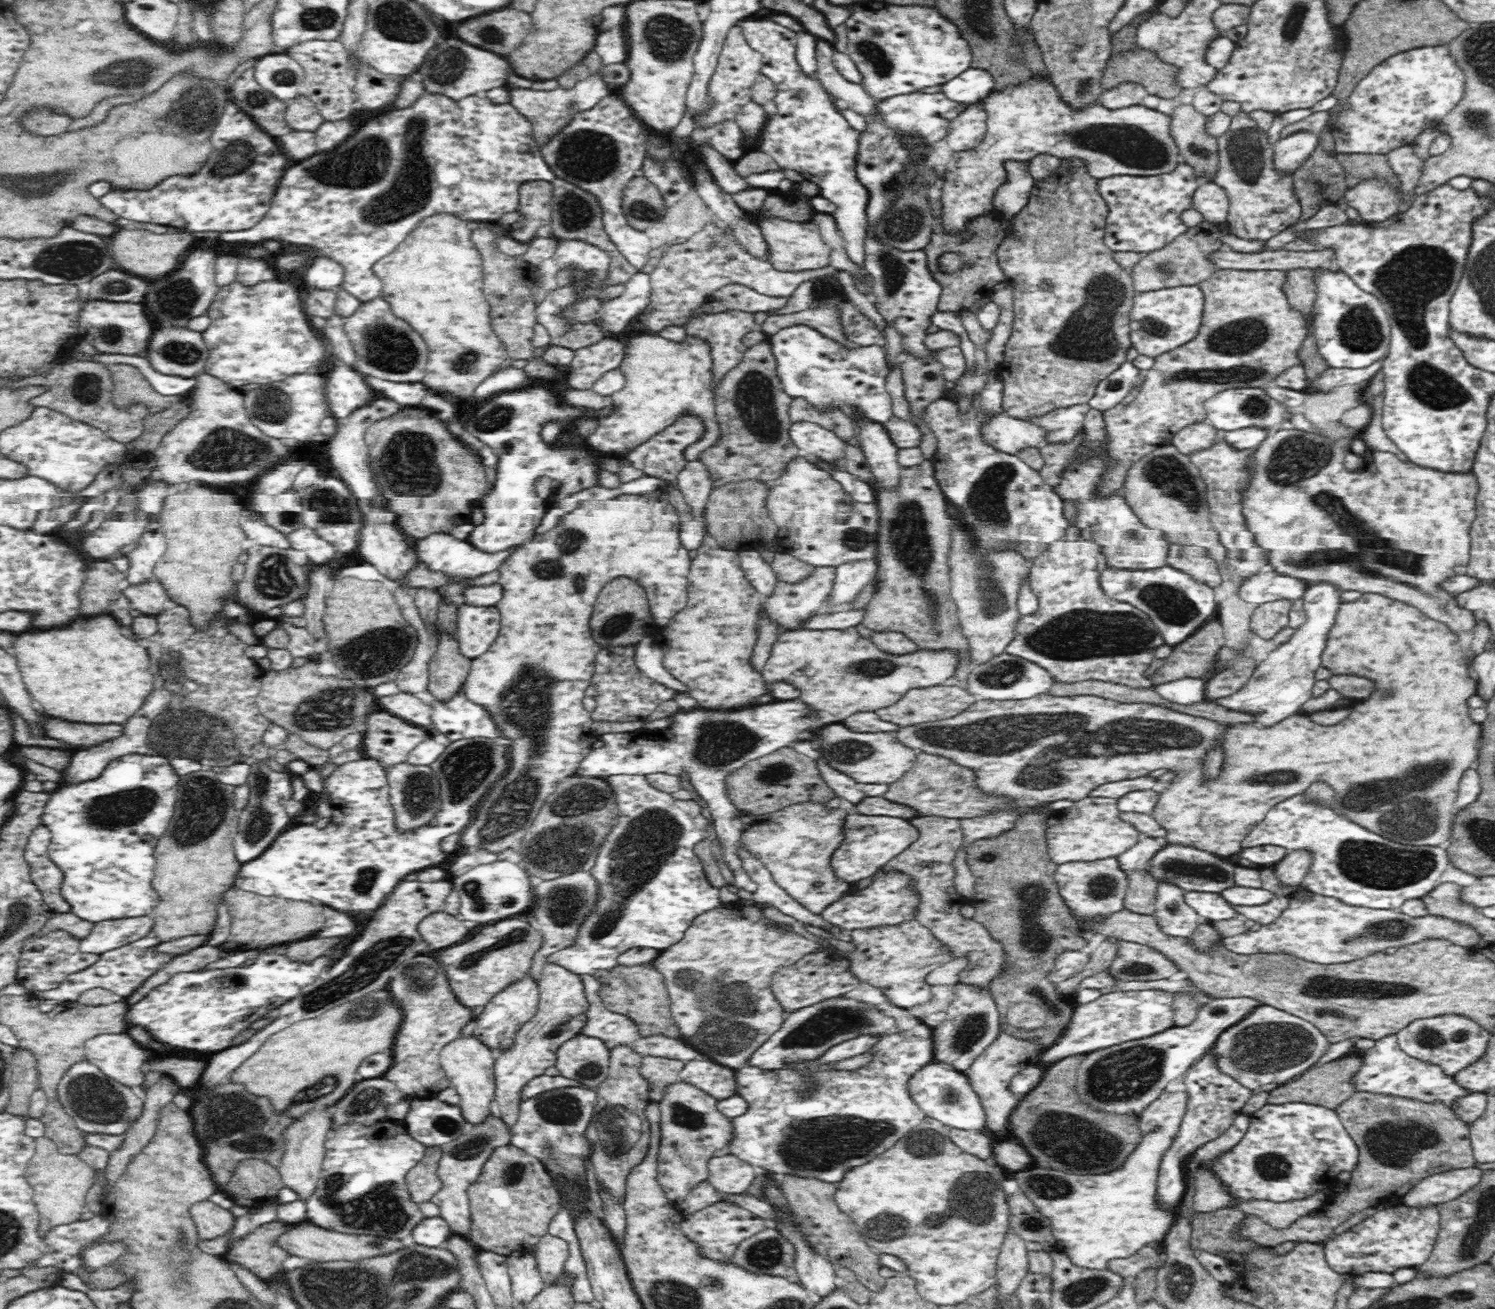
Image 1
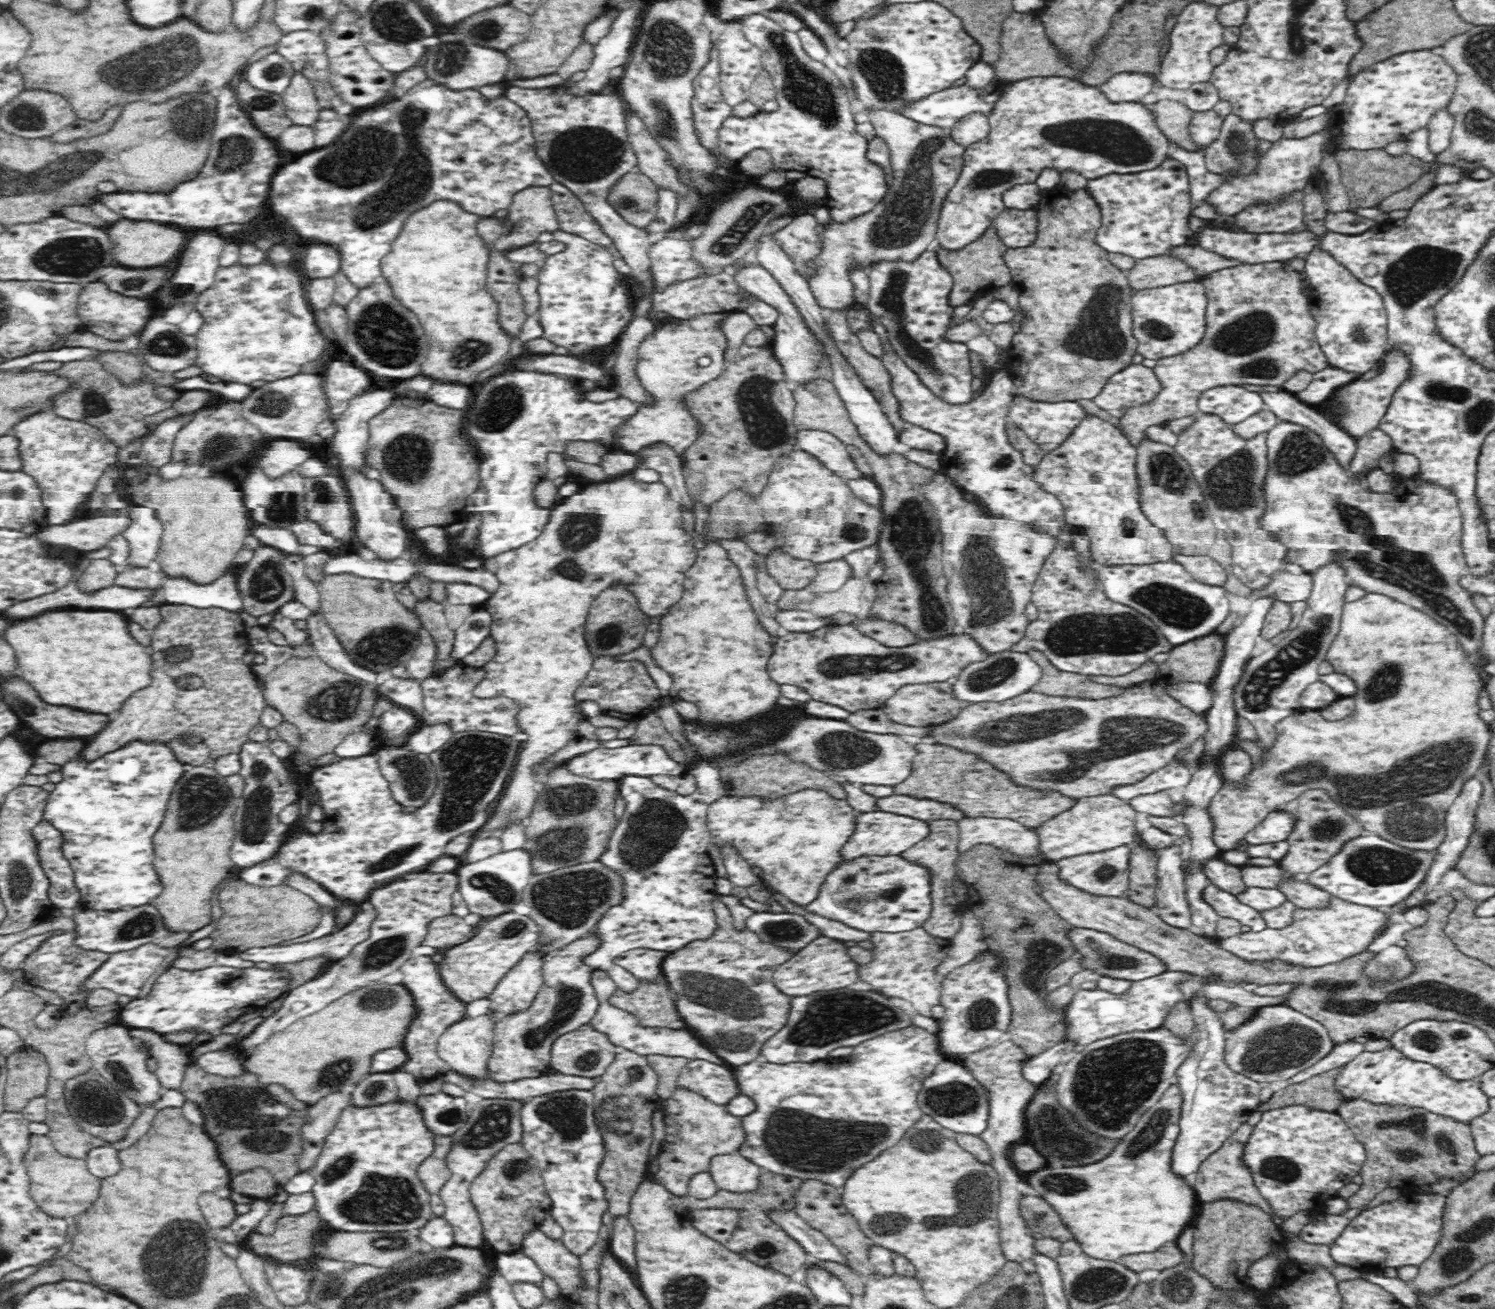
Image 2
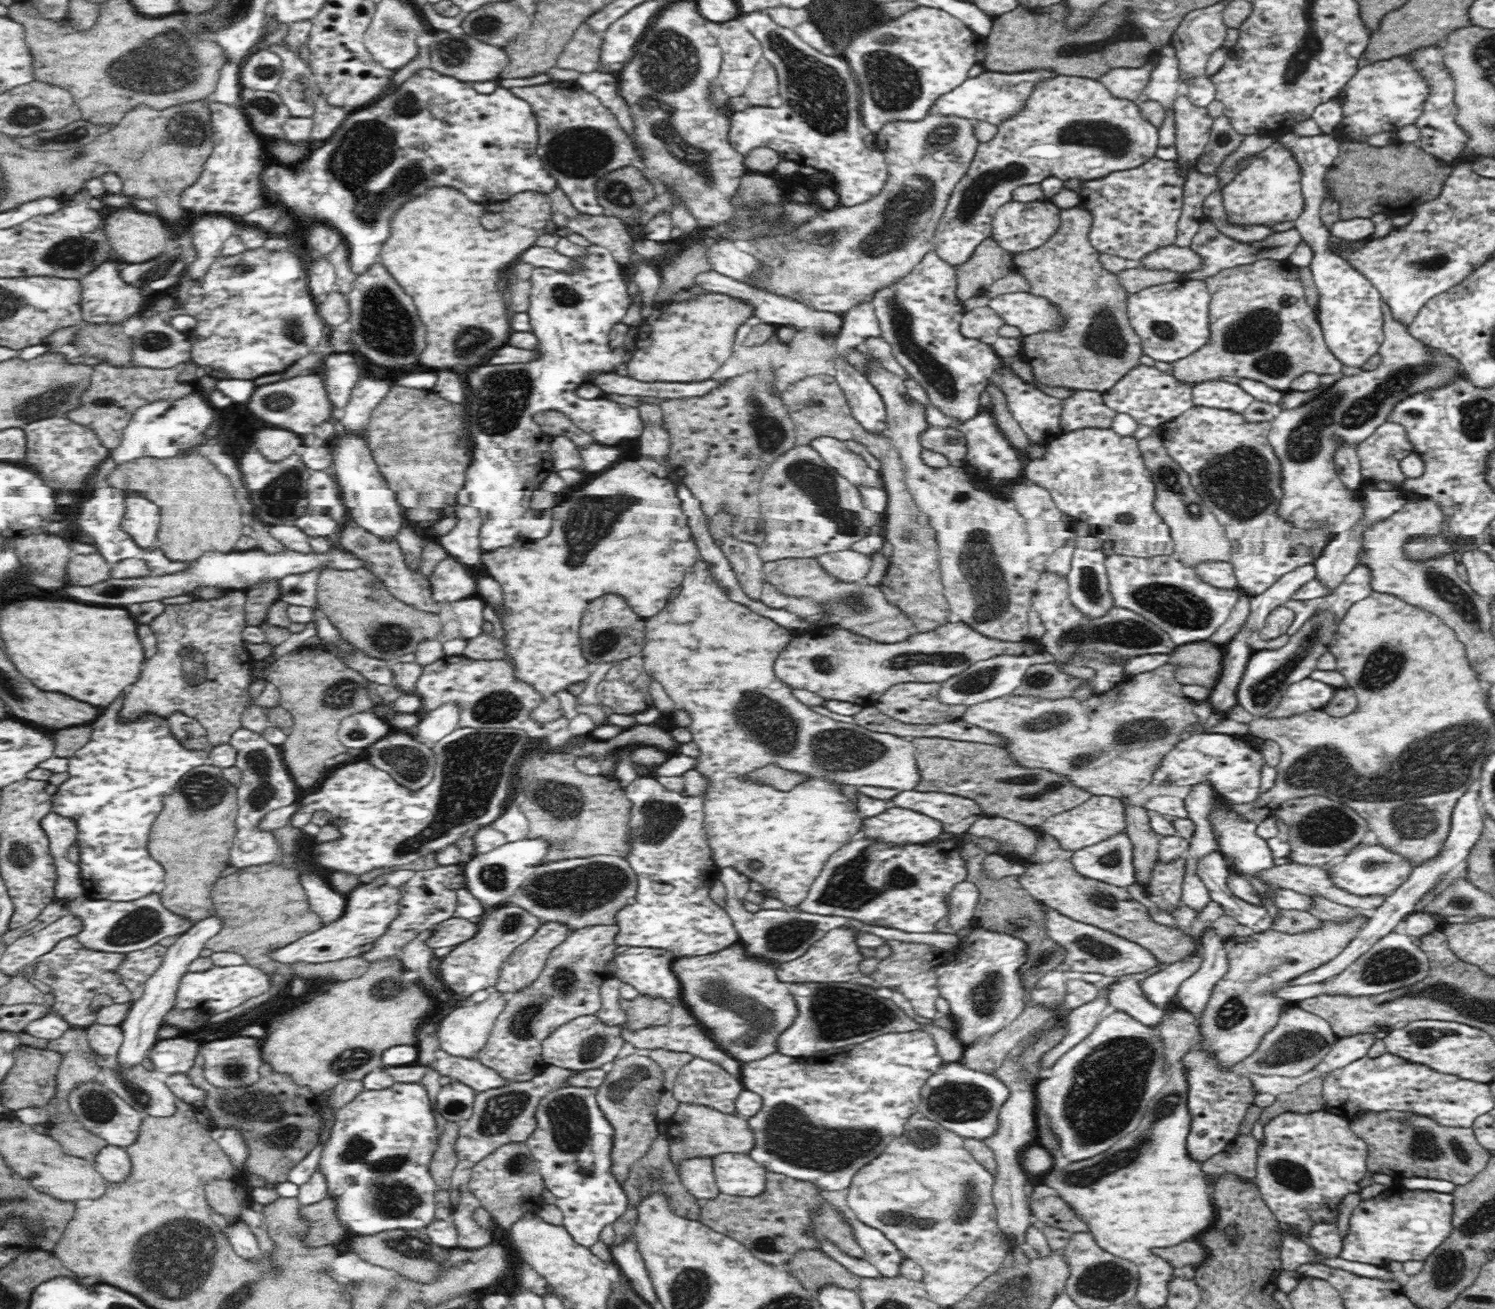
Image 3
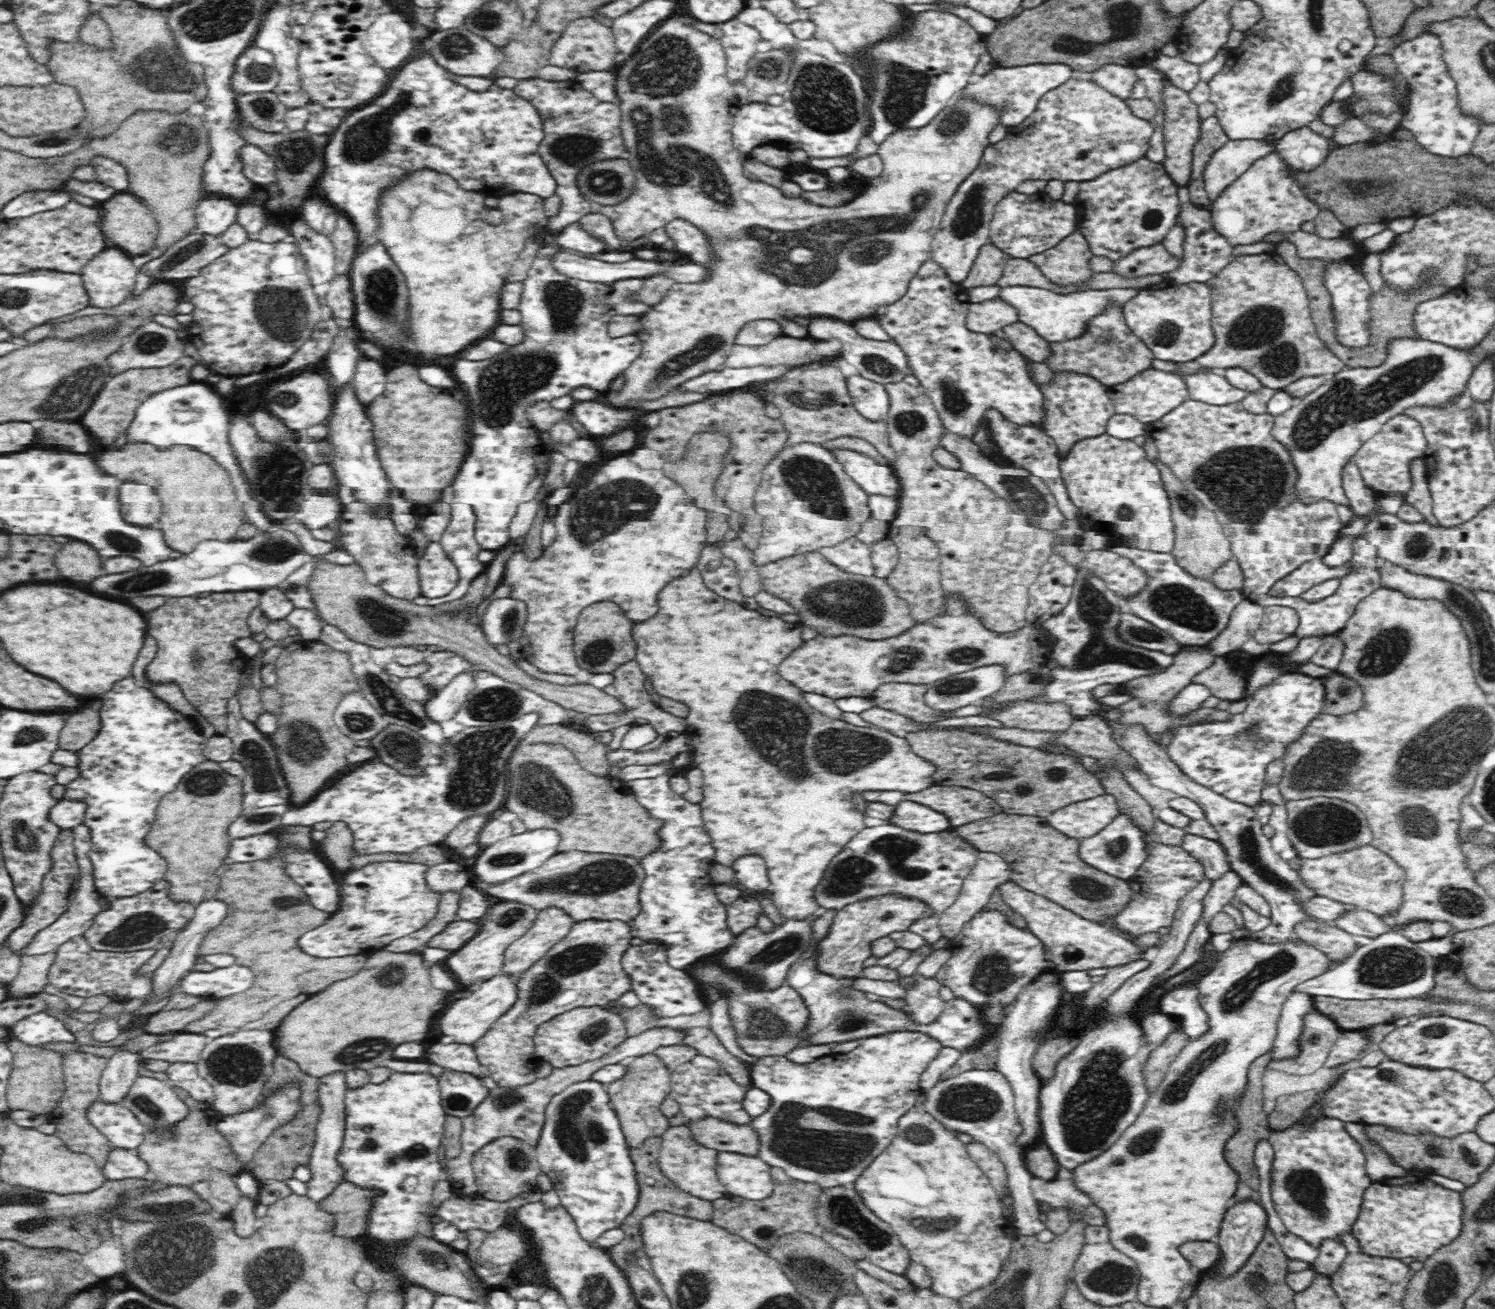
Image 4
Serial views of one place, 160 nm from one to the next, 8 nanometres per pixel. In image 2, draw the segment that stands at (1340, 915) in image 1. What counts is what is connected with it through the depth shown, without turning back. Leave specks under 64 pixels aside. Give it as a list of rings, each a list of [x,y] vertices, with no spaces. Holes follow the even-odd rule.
[[[1336,897],[1323,909],[1298,909],[1294,911],[1293,922],[1281,929],[1266,927],[1260,932],[1243,932],[1219,940],[1223,949],[1246,961],[1280,961],[1301,967],[1321,967],[1364,952],[1381,933],[1387,921],[1386,914],[1376,908],[1362,906]]]

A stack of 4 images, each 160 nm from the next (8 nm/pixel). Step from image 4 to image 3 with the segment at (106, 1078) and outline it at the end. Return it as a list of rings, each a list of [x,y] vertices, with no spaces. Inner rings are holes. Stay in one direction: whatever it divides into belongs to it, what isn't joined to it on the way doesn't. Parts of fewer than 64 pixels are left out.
[[[208,916],[200,921],[192,922],[190,928],[184,934],[178,935],[175,942],[167,947],[167,953],[162,958],[162,964],[152,973],[152,976],[145,982],[144,992],[140,999],[130,1005],[128,1014],[121,1022],[123,1032],[122,1044],[116,1052],[118,1063],[124,1068],[132,1068],[140,1065],[150,1050],[158,1041],[158,1029],[163,1024],[166,1012],[170,1010],[179,989],[179,982],[189,971],[191,962],[200,956],[204,950],[206,941],[216,936],[222,930],[222,920],[218,916]]]

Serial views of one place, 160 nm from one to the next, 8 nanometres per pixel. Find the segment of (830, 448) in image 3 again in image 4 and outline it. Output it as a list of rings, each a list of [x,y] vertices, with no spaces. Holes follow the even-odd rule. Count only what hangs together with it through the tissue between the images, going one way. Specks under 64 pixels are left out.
[[[831,450],[847,476],[869,495],[897,495],[901,483],[889,466],[878,464],[872,457],[853,450]]]

